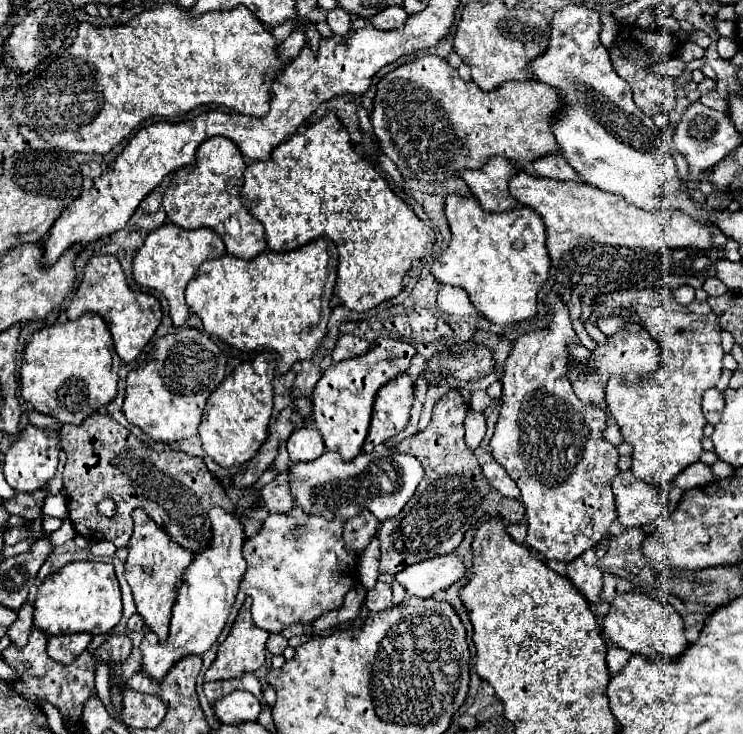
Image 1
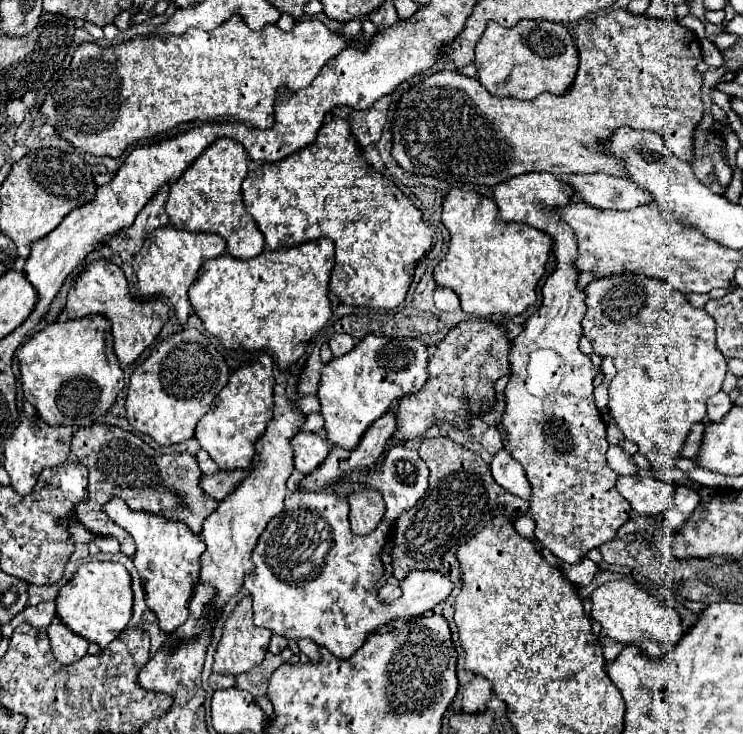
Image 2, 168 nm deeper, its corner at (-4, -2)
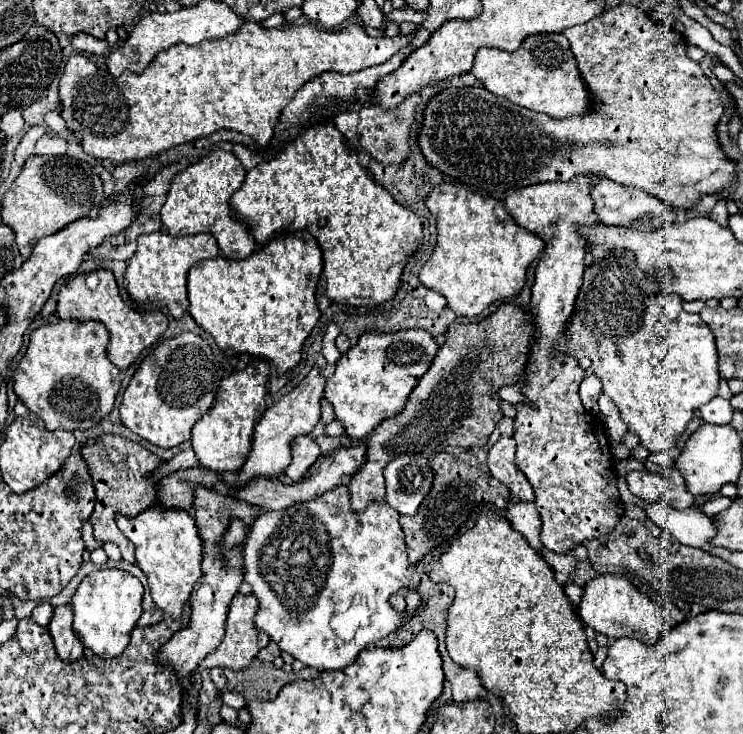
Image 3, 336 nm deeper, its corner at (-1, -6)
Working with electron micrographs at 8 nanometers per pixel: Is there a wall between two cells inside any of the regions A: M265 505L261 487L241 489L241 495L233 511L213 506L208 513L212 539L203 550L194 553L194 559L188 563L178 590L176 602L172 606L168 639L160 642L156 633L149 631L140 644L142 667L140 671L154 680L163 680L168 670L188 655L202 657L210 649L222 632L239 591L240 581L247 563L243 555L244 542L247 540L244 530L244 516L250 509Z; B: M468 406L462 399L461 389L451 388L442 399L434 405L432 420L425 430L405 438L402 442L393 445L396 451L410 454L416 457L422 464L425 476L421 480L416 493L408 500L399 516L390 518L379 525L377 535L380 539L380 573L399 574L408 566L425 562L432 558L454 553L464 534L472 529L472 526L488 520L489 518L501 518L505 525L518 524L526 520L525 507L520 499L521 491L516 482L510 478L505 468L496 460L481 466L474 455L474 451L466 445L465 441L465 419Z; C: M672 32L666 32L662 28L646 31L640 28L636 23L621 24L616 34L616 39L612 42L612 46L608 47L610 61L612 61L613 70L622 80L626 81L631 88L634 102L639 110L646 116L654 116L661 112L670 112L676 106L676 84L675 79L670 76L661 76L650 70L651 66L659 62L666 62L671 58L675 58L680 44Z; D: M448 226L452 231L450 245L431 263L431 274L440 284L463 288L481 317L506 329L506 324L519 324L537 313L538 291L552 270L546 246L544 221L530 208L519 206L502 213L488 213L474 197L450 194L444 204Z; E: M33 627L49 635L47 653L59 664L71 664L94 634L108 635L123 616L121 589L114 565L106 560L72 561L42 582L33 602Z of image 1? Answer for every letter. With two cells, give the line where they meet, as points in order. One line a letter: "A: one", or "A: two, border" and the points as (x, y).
A: one
B: two, border (481, 466), (484, 477), (494, 488), (507, 497), (519, 499)
C: one
D: one
E: two, border (92, 635), (81, 631), (49, 636)

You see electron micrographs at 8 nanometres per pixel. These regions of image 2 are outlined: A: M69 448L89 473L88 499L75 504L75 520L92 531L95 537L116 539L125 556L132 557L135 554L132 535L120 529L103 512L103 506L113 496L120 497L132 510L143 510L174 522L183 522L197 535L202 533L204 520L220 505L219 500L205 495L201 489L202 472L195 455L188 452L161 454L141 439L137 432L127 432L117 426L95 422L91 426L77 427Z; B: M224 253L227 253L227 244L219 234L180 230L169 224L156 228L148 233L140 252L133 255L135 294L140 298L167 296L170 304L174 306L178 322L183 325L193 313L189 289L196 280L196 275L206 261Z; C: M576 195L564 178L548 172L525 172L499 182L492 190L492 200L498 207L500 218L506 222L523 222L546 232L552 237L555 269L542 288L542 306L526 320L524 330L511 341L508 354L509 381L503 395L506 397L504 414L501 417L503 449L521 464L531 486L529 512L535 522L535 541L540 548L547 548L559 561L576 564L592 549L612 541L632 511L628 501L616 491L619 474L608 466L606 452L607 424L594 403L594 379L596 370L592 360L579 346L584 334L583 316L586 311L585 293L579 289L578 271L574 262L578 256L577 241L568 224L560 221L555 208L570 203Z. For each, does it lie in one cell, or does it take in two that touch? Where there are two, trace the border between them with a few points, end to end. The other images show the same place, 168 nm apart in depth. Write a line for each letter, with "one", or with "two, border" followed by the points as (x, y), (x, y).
A: one
B: one
C: one

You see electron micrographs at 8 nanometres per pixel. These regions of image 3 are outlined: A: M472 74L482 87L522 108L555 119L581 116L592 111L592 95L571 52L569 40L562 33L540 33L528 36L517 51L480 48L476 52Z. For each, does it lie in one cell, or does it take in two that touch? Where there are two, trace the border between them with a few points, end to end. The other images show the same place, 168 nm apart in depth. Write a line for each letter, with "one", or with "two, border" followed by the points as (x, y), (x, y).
A: one

